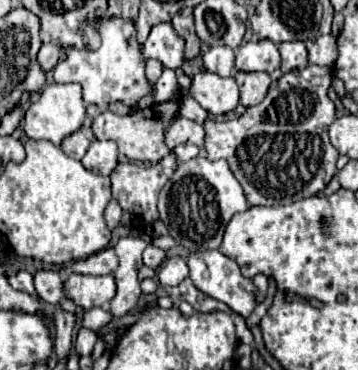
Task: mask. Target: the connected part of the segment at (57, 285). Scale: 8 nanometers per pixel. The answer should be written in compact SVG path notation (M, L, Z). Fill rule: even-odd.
M38 270L34 274L34 286L40 300L56 306L64 298L64 282L54 270Z

